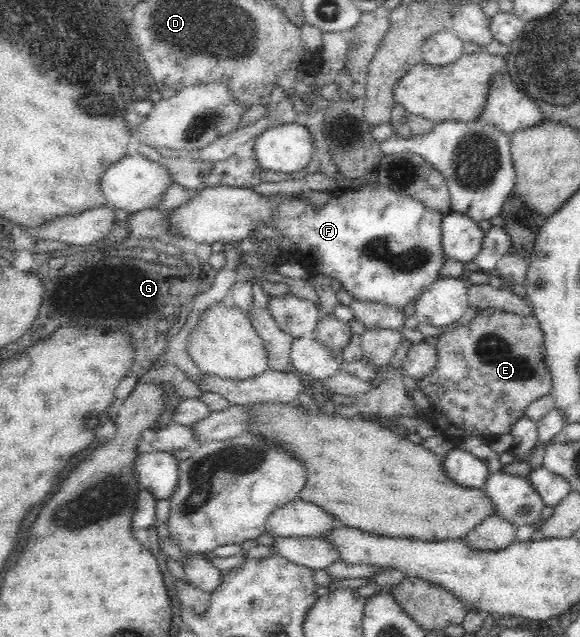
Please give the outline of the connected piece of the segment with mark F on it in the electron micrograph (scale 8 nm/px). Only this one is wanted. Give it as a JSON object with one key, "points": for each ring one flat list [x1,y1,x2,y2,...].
{"points":[[377,182,368,187,358,187,341,195,333,195,321,209,316,209,310,202,293,198,292,195,278,193,275,197,275,219,269,227,278,230,280,236,286,236,292,243,294,253,304,251,319,265,323,273,338,280,342,289,348,291,355,300,385,303,386,306,402,310,410,301,418,300,424,291,439,279,440,267,446,256,443,255,443,244,440,230,443,215,438,211,426,208,420,200,393,191]]}

